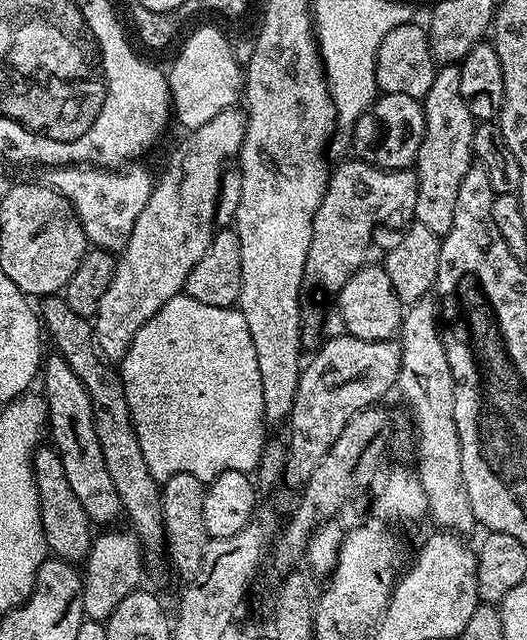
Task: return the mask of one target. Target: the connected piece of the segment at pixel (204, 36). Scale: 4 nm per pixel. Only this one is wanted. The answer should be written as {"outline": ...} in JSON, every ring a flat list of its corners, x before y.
{"outline":[[202,26,190,34,182,51,168,69,170,101,176,122,187,131,208,124,220,112,233,110,244,94,244,66,233,56,231,39,225,38,214,26]]}

